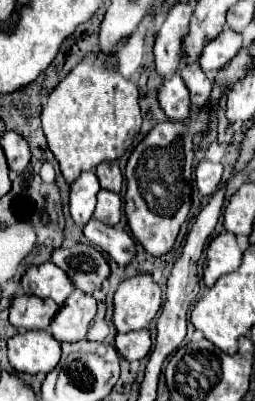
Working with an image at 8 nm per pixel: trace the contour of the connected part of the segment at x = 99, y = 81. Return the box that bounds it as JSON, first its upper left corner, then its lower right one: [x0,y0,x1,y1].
[42,56,142,184]

